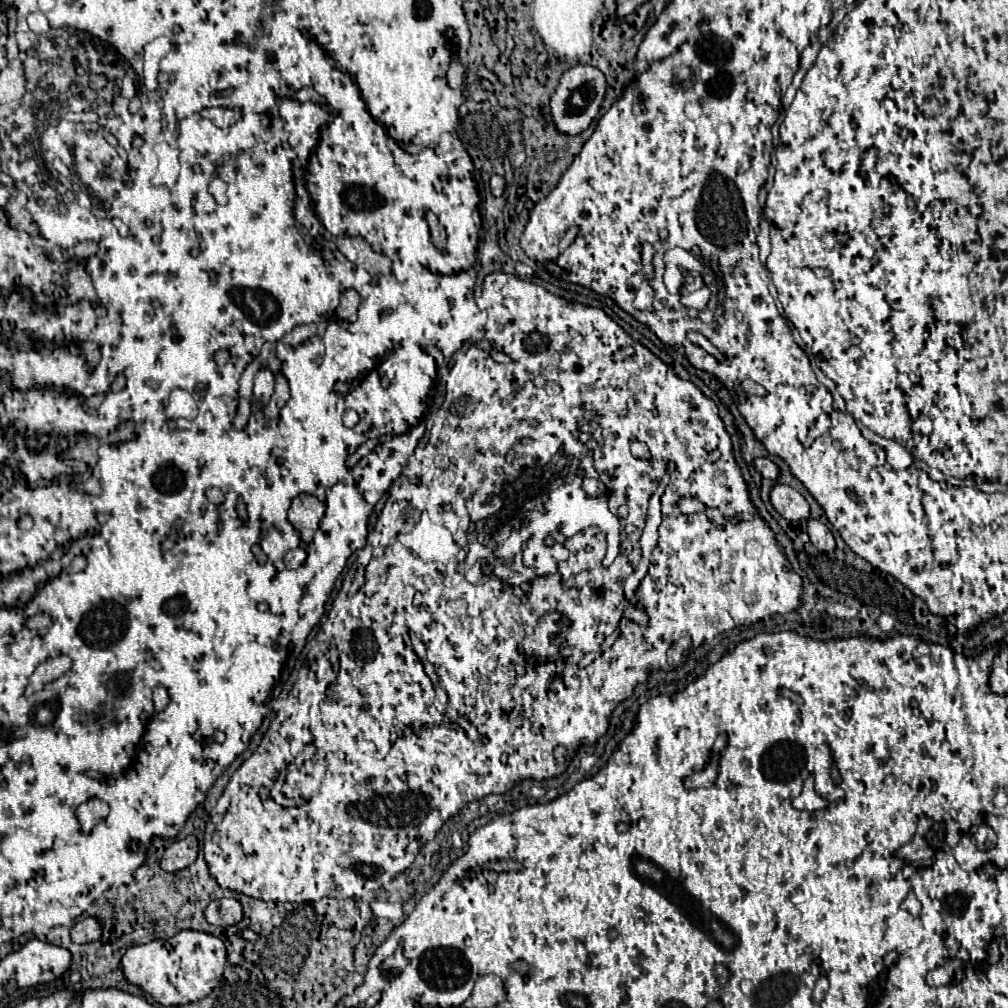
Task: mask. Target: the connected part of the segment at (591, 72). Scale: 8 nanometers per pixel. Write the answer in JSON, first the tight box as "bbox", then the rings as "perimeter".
{"bbox":[550,65,606,135],"perimeter":[[[576,65],[576,67],[568,69],[562,75],[562,79],[556,87],[556,93],[550,99],[552,117],[554,117],[556,127],[568,135],[582,133],[592,123],[592,119],[598,115],[604,93],[606,93],[606,79],[600,69],[596,69],[592,65]]]}

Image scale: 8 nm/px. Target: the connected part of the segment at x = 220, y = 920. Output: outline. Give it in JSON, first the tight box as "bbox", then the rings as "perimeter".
{"bbox":[204,897,242,927],"perimeter":[[[234,897],[218,899],[218,901],[212,901],[206,907],[204,917],[206,917],[206,921],[210,925],[230,927],[230,925],[236,925],[242,919],[242,907],[240,907],[240,903]]]}

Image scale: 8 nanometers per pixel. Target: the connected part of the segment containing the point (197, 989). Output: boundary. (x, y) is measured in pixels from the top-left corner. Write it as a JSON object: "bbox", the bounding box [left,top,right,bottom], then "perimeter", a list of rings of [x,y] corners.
{"bbox":[122,931,226,1007],"perimeter":[[[180,931],[170,939],[156,939],[146,945],[130,947],[122,957],[122,971],[126,979],[150,993],[164,1007],[186,1005],[206,997],[222,979],[226,967],[224,943],[202,931]]]}

